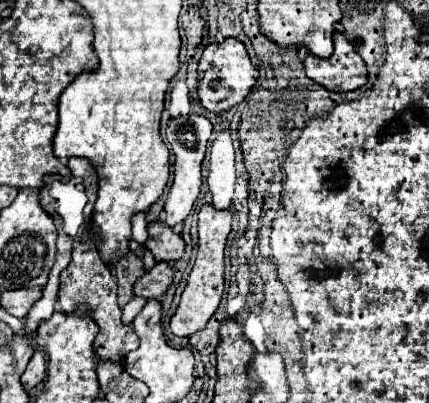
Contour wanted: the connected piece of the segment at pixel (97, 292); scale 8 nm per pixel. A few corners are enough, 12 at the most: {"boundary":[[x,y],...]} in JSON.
{"boundary":[[76,241],[58,307],[84,303],[100,331],[98,361],[122,363],[140,345],[120,321],[116,279],[96,243]]}

